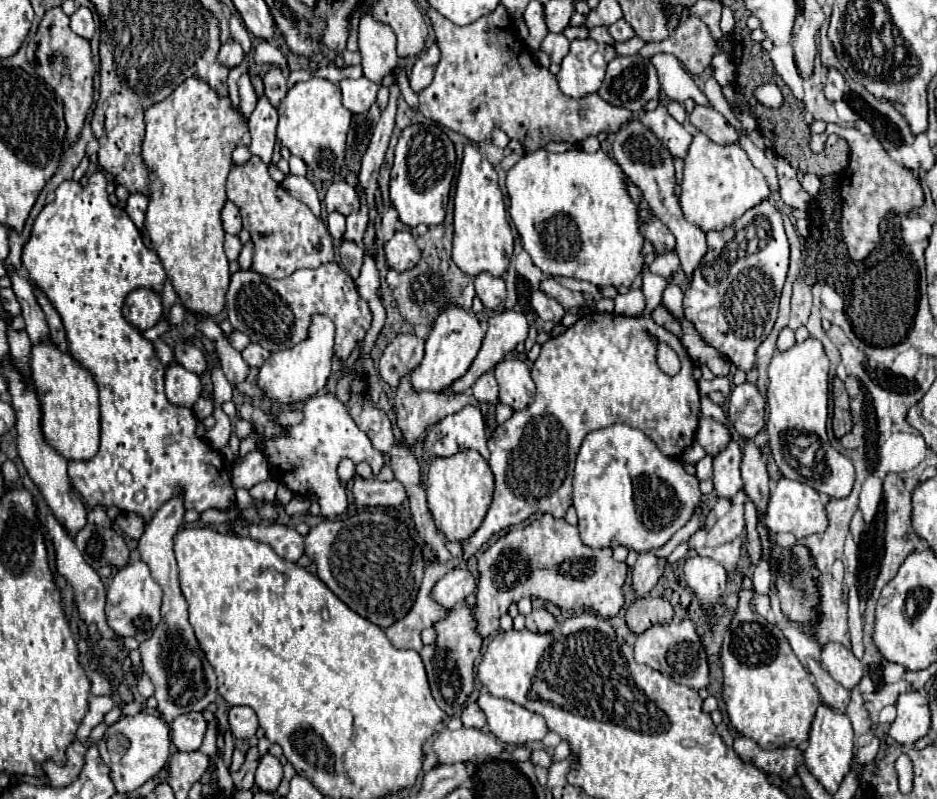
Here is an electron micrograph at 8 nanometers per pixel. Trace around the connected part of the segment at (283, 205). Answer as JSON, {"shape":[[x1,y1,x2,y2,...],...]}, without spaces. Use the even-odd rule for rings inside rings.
{"shape":[[251,157,245,165,231,167,227,177,227,199,239,207,243,227,251,233,255,245,251,267,259,275,283,279,301,267,319,267,333,261,333,243,323,219,315,217,305,203,277,185,259,157]]}

